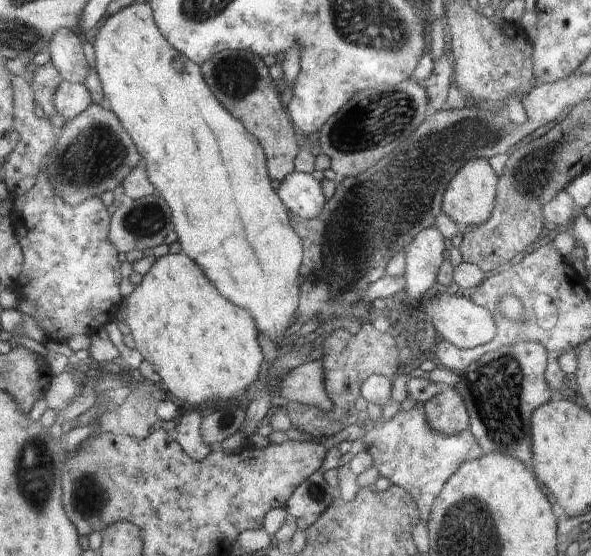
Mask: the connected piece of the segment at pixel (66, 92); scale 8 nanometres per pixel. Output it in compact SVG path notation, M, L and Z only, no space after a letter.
M63 81L53 95L55 111L66 120L77 117L82 111L87 110L91 103L91 96L82 83Z

